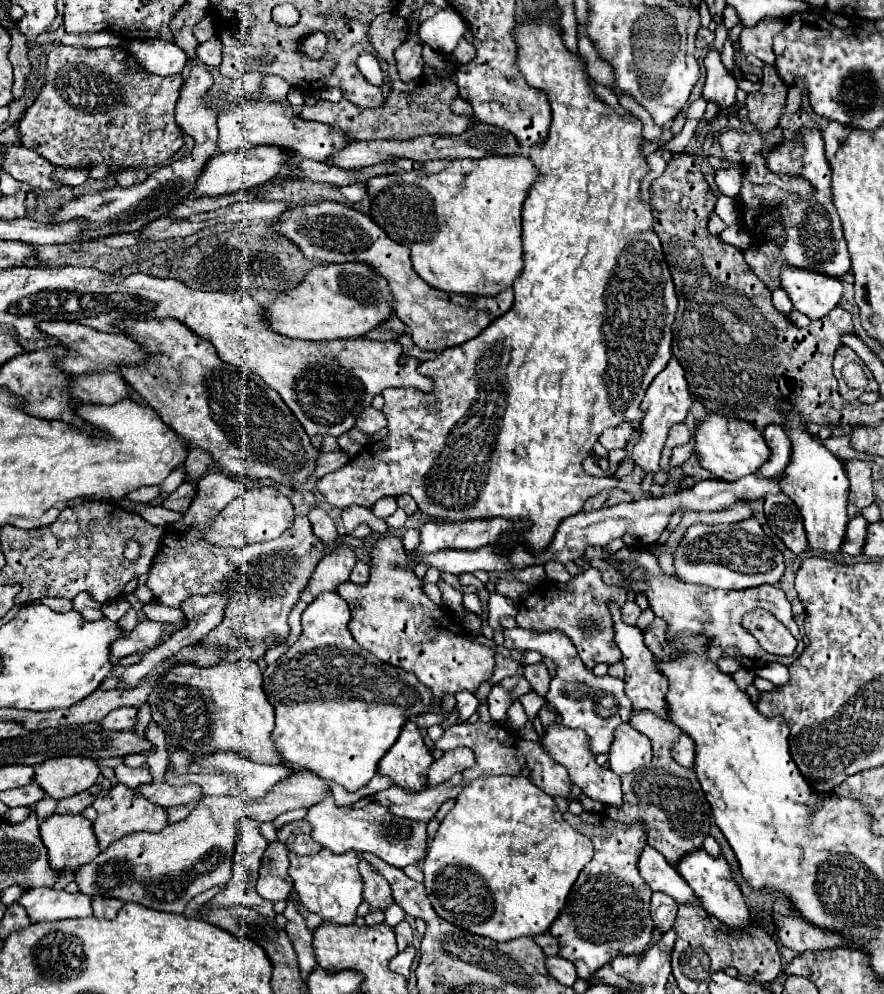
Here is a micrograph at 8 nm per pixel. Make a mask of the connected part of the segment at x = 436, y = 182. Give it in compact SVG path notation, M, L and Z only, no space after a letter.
M486 156L480 160L432 160L410 172L376 176L366 182L372 220L394 240L410 248L414 270L434 288L458 294L496 296L522 272L520 212L536 168L524 156Z

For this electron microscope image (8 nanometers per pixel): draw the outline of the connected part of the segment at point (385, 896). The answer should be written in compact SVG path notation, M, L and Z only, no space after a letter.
M360 860L358 862L358 870L364 878L364 902L368 902L370 906L370 912L376 912L376 910L386 910L394 898L392 898L392 892L390 892L390 884L380 876L376 874L368 862Z

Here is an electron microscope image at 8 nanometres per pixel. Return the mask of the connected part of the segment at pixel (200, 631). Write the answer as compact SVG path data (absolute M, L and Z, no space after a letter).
M208 594L208 596L190 596L190 598L186 598L184 604L180 606L180 610L182 610L184 616L188 618L188 626L186 626L184 630L178 630L170 640L166 640L164 644L160 644L160 646L154 648L152 652L144 654L142 660L140 660L138 664L126 668L126 670L124 670L124 676L122 676L124 684L130 686L130 688L138 686L138 682L140 682L150 670L154 670L158 664L162 664L166 658L174 656L180 648L184 648L184 646L192 646L192 644L196 644L198 640L202 640L212 628L216 628L216 626L220 624L220 620L222 620L222 616L224 616L224 608L226 608L226 604L228 604L228 600L216 600L216 594Z

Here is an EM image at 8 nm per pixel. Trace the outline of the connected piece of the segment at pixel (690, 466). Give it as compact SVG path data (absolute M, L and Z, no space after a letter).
M695 452L680 467L687 474L688 478L683 480L679 485L678 491L691 488L697 481L708 479L711 476L710 472L700 466L698 456Z

